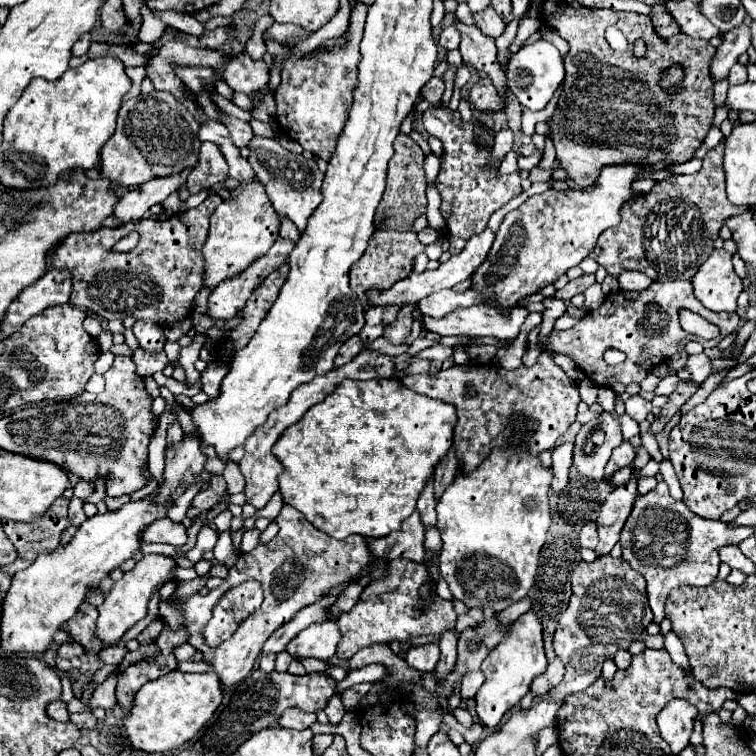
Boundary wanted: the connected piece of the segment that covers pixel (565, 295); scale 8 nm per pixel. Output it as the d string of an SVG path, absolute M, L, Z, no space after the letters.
M583 275L583 277L579 277L579 279L573 279L573 281L569 281L563 289L559 289L553 297L555 299L561 299L561 301L569 301L573 295L577 295L577 293L583 293L589 285L593 285L595 283L595 275Z

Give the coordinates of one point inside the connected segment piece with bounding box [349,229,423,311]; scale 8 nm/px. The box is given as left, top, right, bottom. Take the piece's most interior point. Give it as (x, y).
(389, 257)

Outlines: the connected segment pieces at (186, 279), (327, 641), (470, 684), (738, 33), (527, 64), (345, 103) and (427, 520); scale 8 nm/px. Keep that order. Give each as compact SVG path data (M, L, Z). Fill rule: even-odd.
M211 193L199 207L177 213L173 217L167 217L163 221L153 221L153 219L143 219L139 225L125 223L115 229L97 229L91 233L71 233L61 247L57 247L57 253L53 257L53 267L55 269L69 269L73 273L73 291L71 291L71 303L77 305L79 309L93 311L95 315L111 321L111 319L149 319L161 327L169 327L173 323L183 321L185 317L191 315L193 311L193 299L203 287L203 273L205 273L205 263L203 263L203 245L207 241L207 231L209 231L209 217L215 211L215 207L221 203L221 197ZM131 231L139 233L139 243L135 249L127 253L117 253L113 251L113 245L129 235Z
M325 621L319 625L309 625L301 633L297 633L285 647L285 651L295 657L315 657L315 659L331 659L337 651L337 643L341 641L341 633L335 621Z
M469 671L469 673L465 673L463 679L461 679L461 695L463 695L463 699L475 697L475 693L483 685L483 681L485 681L483 671Z
M745 23L739 25L737 29L723 33L723 43L717 47L717 53L711 61L713 81L725 79L729 69L737 63L739 55L743 55L749 45L751 45L751 29Z
M535 41L525 45L519 53L515 53L507 63L507 79L511 93L519 99L519 103L531 111L541 111L553 97L555 89L561 85L565 77L563 57L561 53L547 41Z
M355 7L349 20L349 33L345 35L347 43L341 49L325 51L325 53L311 53L305 57L295 57L283 63L281 71L281 85L275 89L275 103L277 103L277 123L291 139L299 141L305 151L311 151L315 157L331 157L335 151L335 141L343 131L347 121L351 103L353 103L353 89L357 85L357 63L359 63L359 41L363 37L363 27L367 16L367 7Z
M429 477L429 481L425 483L419 499L417 499L417 509L423 517L423 523L425 527L433 527L437 523L437 513L435 513L435 497L433 497L433 477Z

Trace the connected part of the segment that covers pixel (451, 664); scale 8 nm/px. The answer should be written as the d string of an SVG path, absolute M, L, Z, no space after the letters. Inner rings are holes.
M447 631L445 635L441 635L441 659L437 663L437 667L431 671L435 675L437 681L445 679L451 669L455 669L455 661L457 661L457 633L455 631Z

